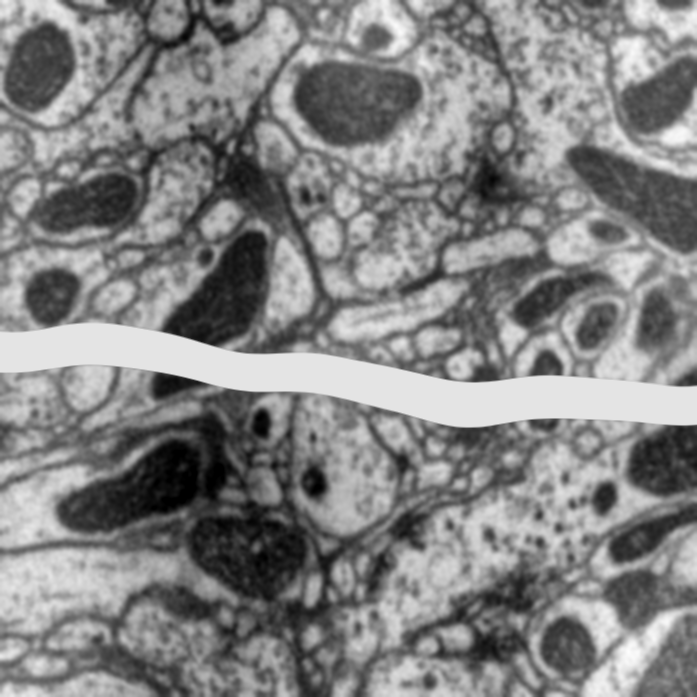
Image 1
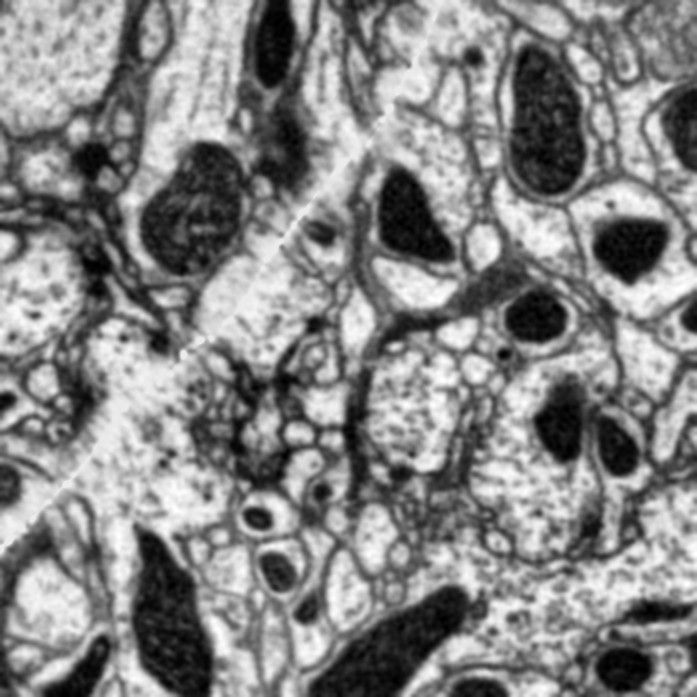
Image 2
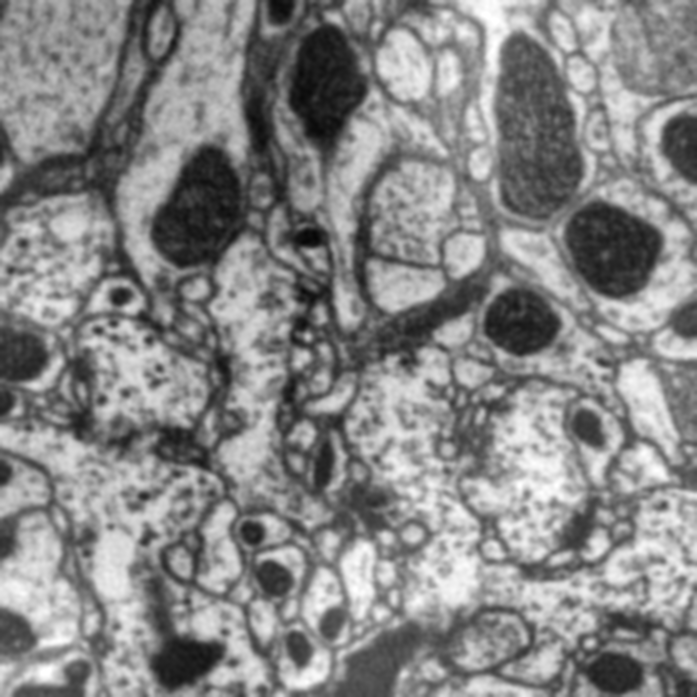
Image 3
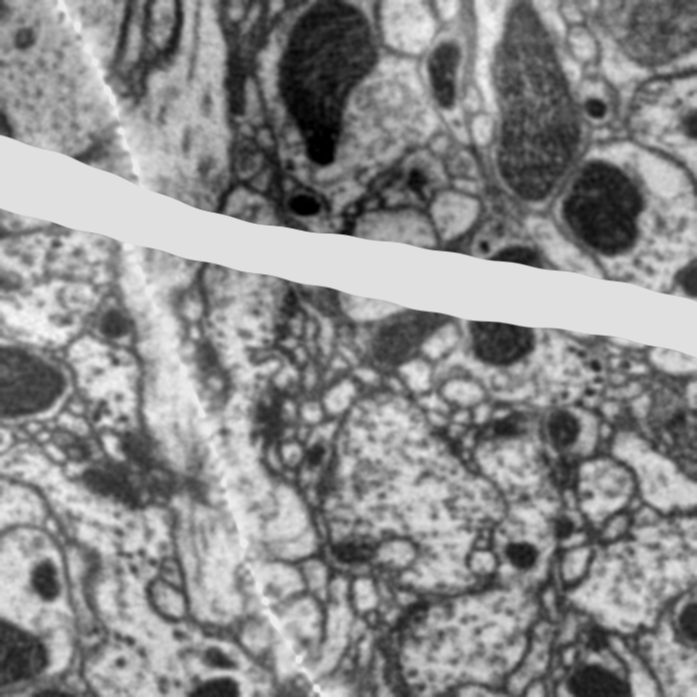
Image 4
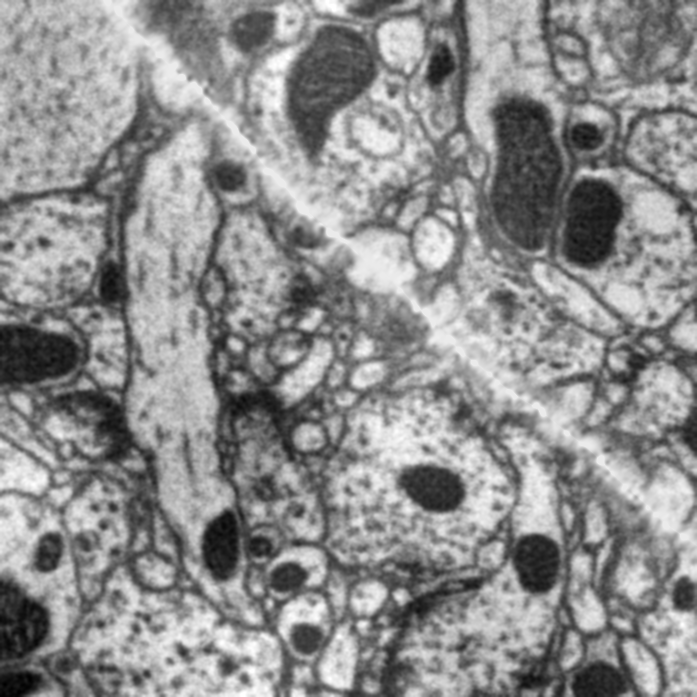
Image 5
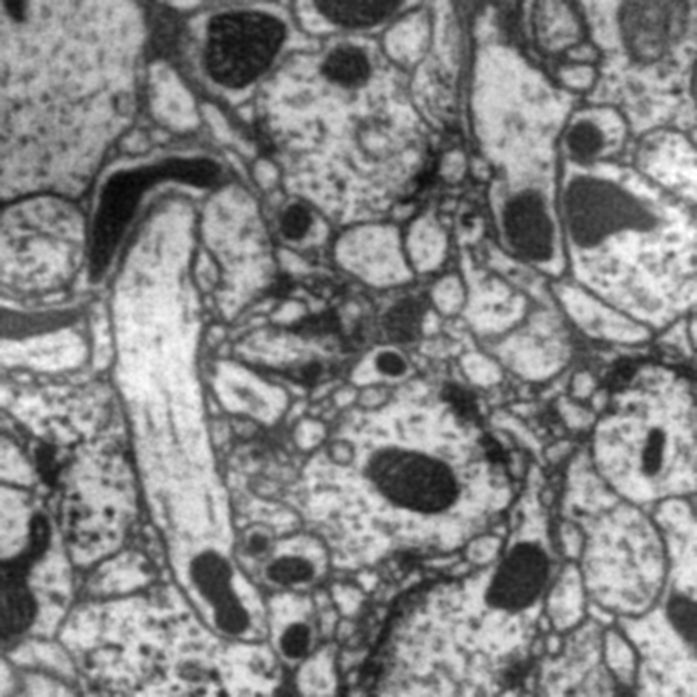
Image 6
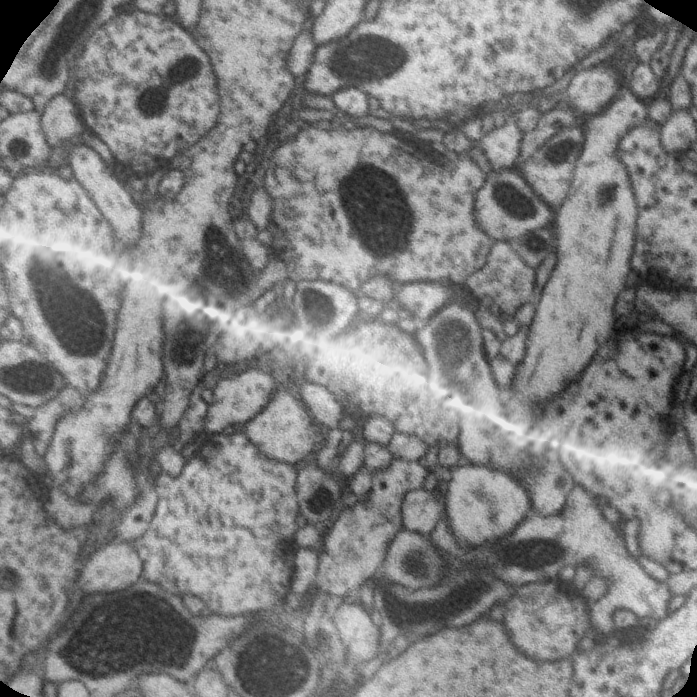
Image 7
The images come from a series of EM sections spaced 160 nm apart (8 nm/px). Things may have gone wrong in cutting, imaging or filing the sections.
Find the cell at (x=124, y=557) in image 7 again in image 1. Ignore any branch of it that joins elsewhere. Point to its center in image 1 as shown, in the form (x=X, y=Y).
(x=86, y=383)

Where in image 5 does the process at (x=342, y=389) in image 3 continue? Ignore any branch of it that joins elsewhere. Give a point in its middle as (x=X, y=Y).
(x=362, y=376)

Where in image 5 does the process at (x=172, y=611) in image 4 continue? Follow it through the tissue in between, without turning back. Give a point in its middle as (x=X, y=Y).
(x=152, y=570)

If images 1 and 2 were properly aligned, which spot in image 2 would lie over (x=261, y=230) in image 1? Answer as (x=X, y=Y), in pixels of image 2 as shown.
(x=471, y=282)

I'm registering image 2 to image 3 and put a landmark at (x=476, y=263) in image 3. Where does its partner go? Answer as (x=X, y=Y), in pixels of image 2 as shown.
(x=483, y=254)

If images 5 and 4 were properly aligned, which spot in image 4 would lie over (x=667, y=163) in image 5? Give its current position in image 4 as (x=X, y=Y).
(x=672, y=136)

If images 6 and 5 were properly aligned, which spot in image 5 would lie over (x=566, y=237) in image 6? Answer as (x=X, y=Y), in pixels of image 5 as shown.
(x=561, y=232)

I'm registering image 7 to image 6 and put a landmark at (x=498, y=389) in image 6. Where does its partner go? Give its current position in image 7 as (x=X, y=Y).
(x=247, y=223)

